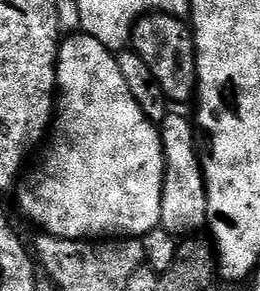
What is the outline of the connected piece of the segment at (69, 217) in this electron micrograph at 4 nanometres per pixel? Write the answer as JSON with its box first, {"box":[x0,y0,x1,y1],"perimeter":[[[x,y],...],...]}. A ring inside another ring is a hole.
{"box":[18,32,166,242],"perimeter":[[[75,32],[72,38],[64,37],[60,41],[55,81],[58,94],[53,133],[43,163],[31,175],[28,173],[18,187],[20,212],[29,221],[36,222],[42,233],[67,238],[71,242],[142,240],[149,232],[160,229],[163,181],[166,176],[166,156],[163,154],[160,127],[149,121],[145,112],[141,112],[137,100],[133,100],[133,92],[129,92],[121,76],[118,57],[107,50],[101,40]]]}

